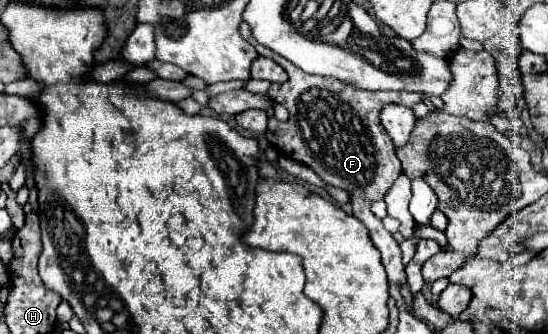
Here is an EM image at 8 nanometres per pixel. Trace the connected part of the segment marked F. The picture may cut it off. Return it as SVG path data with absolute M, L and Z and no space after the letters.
M275 55L273 61L287 71L289 81L283 85L271 85L269 97L275 103L287 107L289 121L285 121L285 125L269 125L269 143L281 155L311 167L325 183L351 193L353 215L357 215L357 219L361 219L369 229L373 245L381 251L381 261L385 265L389 283L399 285L405 307L415 315L413 293L409 291L409 283L405 279L405 265L401 263L399 243L389 231L385 231L381 219L369 211L369 201L383 199L393 181L401 175L401 163L395 155L393 143L379 123L381 107L385 103L413 107L425 97L413 91L361 91L337 79L309 75L279 55Z

